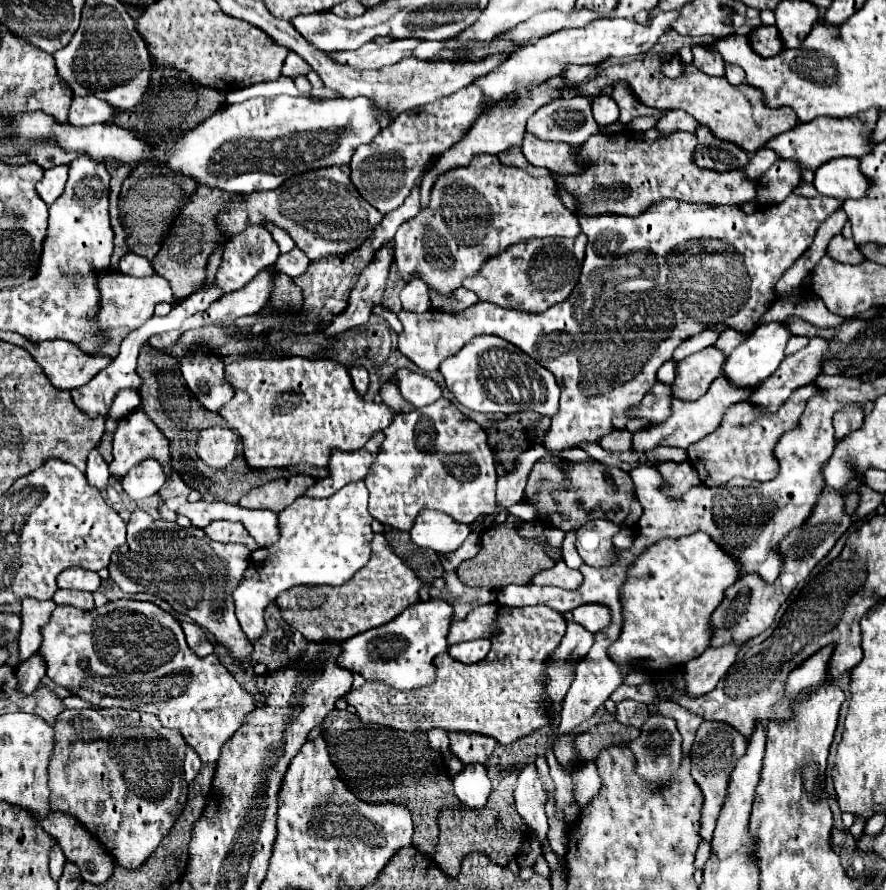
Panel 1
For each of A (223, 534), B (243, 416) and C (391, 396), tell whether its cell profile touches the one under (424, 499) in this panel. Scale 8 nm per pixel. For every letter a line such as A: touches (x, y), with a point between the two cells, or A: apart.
A: apart
B: touches (391, 423)
C: touches (405, 412)

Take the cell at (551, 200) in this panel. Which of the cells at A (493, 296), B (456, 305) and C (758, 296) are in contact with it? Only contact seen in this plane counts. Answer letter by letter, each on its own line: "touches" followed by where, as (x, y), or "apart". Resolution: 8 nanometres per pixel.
A: touches (511, 246)
B: touches (442, 292)
C: touches (568, 209)

